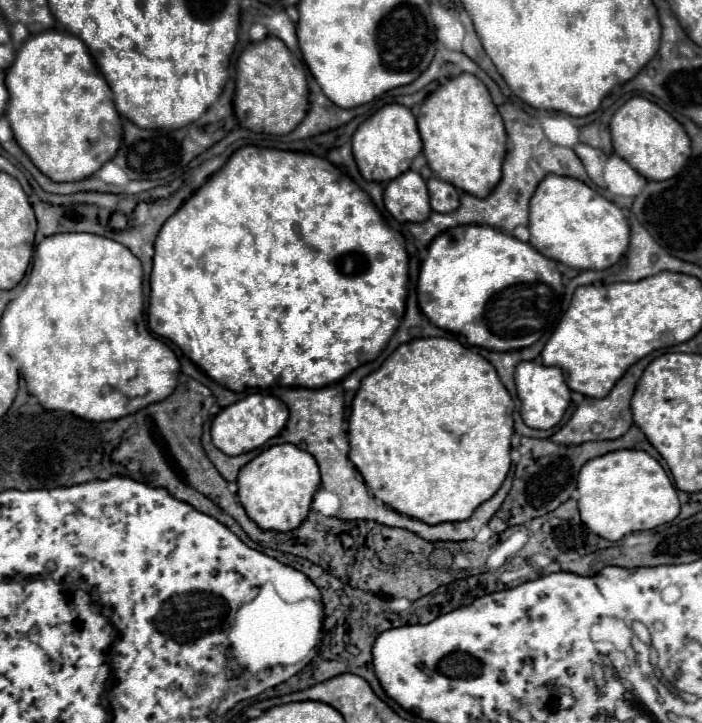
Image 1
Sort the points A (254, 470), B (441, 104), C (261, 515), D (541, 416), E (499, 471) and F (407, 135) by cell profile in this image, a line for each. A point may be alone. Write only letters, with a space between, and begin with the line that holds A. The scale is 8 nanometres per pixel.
A C
B
D
E
F

